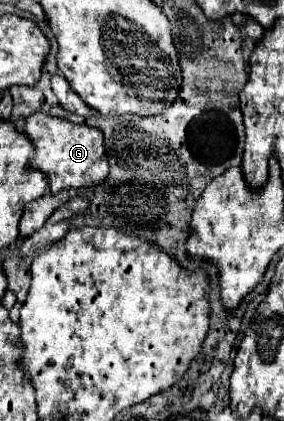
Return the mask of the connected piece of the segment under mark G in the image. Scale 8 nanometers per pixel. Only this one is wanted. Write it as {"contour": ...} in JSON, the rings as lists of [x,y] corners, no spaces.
{"contour":[[[35,111],[33,115],[27,117],[23,131],[31,137],[37,149],[31,167],[47,175],[51,193],[59,193],[61,189],[79,189],[105,181],[109,173],[109,163],[107,163],[107,151],[105,151],[101,129],[89,125],[75,125],[67,119],[59,119],[43,111]]]}

